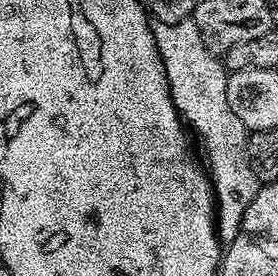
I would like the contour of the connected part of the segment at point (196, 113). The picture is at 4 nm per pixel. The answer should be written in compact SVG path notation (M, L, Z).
M191 19L175 23L156 22L153 38L163 59L171 99L186 126L196 136L197 133L201 136L201 145L205 148L204 164L215 198L217 236L225 243L234 241L239 235L245 208L251 199L255 199L259 182L255 171L251 171L247 155L250 130L239 123L239 115L235 115L235 111L231 111L231 103L227 103L229 73L222 58L205 46L199 27L195 27Z

